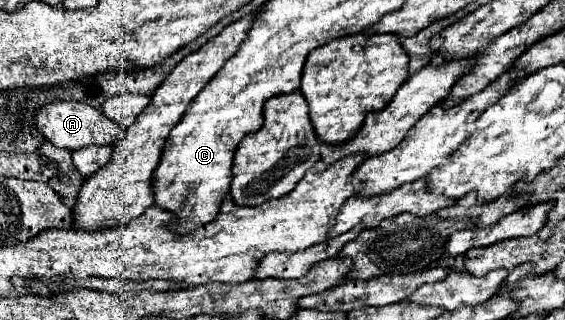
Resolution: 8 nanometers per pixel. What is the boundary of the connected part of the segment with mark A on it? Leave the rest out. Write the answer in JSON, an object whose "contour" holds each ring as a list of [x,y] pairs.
{"contour":[[[52,102],[36,114],[38,130],[54,144],[66,150],[80,150],[84,146],[114,146],[122,138],[122,128],[110,122],[100,110],[80,102]]]}

